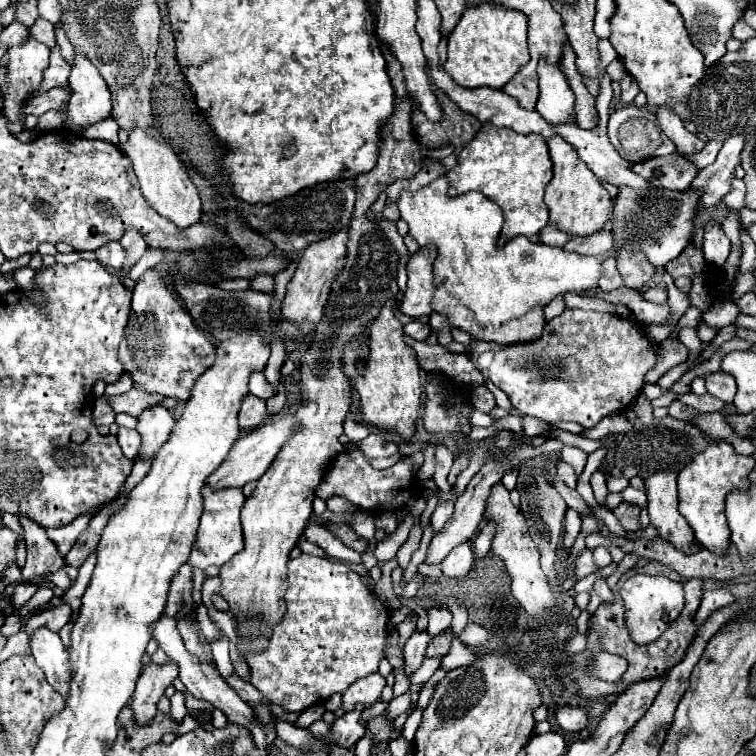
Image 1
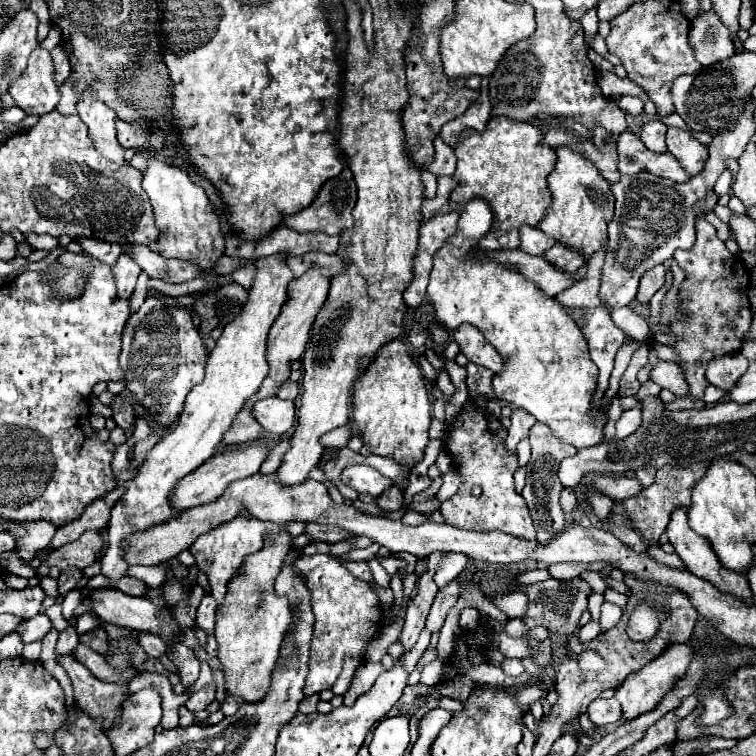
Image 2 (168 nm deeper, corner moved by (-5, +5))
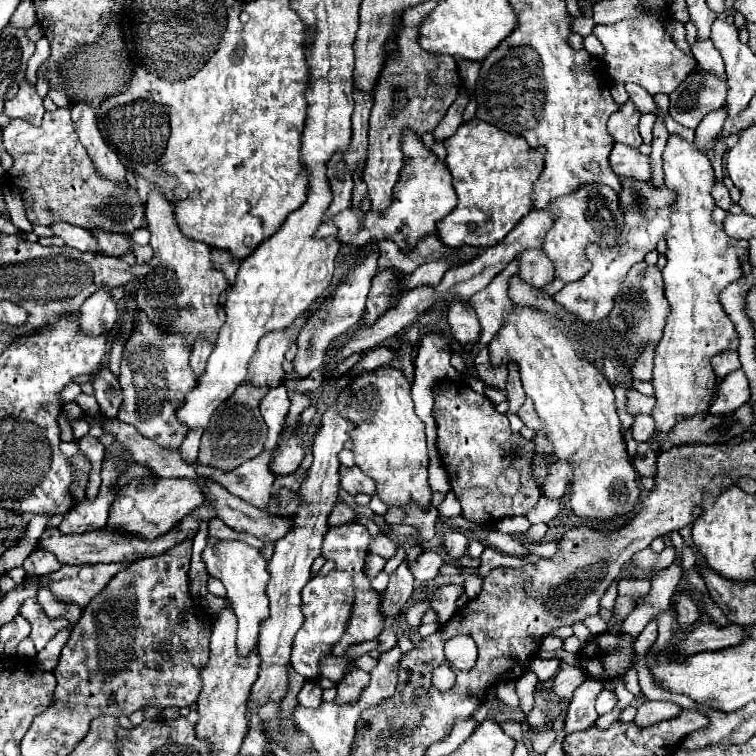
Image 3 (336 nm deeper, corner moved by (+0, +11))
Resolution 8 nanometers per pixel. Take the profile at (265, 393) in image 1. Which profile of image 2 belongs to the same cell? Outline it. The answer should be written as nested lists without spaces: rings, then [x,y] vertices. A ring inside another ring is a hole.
[[[287,380],[287,382],[281,386],[281,390],[277,392],[279,398],[289,398],[289,400],[295,400],[297,394],[299,394],[299,384],[293,382],[293,380]]]

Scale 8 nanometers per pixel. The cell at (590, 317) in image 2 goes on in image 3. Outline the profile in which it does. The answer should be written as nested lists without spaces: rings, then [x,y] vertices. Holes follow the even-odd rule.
[[[530,248],[520,254],[520,278],[534,288],[544,288],[554,280],[554,264],[540,248]]]

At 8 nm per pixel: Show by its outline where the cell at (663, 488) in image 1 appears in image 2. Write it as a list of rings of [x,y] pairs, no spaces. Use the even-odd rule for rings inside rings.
[[[683,508],[673,510],[671,522],[669,522],[669,526],[667,526],[667,536],[669,536],[669,542],[673,544],[675,552],[677,552],[679,558],[683,560],[685,568],[687,568],[691,574],[695,574],[695,576],[699,576],[699,578],[707,578],[713,586],[719,586],[719,590],[729,592],[731,596],[739,598],[743,604],[751,606],[749,602],[753,602],[753,594],[751,594],[751,588],[749,588],[749,582],[747,582],[745,574],[731,572],[731,570],[727,570],[727,568],[721,566],[721,562],[717,560],[717,556],[715,556],[715,552],[713,552],[709,540],[703,538],[703,536],[699,536],[699,534],[695,534],[695,532],[689,528],[689,524],[687,524],[687,512],[683,512]]]

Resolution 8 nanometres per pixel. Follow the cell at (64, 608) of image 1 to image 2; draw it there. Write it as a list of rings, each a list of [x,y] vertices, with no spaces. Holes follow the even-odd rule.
[[[37,614],[35,618],[29,618],[17,626],[17,634],[21,636],[23,644],[43,640],[43,636],[53,628],[51,620],[45,614]]]

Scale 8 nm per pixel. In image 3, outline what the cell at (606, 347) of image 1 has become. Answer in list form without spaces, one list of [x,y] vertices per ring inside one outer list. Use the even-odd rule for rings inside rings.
[[[458,298],[448,308],[448,324],[452,326],[450,330],[458,344],[470,346],[470,344],[478,342],[478,338],[480,338],[478,316],[472,308],[466,308],[466,304],[462,304]]]

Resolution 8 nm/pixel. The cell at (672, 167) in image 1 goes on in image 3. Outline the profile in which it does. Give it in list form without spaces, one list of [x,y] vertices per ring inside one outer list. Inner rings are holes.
[[[616,142],[610,154],[610,164],[618,176],[632,176],[638,180],[650,180],[650,158],[640,150]]]

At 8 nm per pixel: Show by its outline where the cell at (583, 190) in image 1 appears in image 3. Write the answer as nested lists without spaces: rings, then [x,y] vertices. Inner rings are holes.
[[[604,184],[578,186],[572,194],[554,198],[546,206],[546,212],[552,214],[552,228],[544,236],[542,250],[546,252],[546,256],[550,256],[550,260],[554,260],[554,266],[558,268],[556,278],[564,282],[576,282],[592,268],[592,262],[586,256],[586,246],[590,242],[614,244],[618,232],[622,230],[618,194]]]

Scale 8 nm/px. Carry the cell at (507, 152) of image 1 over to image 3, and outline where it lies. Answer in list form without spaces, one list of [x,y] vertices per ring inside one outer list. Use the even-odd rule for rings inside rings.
[[[478,118],[460,124],[456,134],[444,140],[444,146],[448,150],[446,166],[452,174],[452,184],[458,194],[458,206],[454,208],[454,212],[450,216],[446,216],[446,220],[438,222],[440,240],[446,246],[450,246],[452,250],[458,250],[462,246],[488,248],[488,246],[500,244],[506,238],[506,234],[514,228],[514,224],[518,224],[518,220],[522,216],[526,216],[526,212],[530,212],[530,208],[532,208],[534,182],[538,180],[538,176],[544,168],[542,148],[534,150],[526,144],[526,140],[522,136],[498,130],[496,126],[482,122]]]

